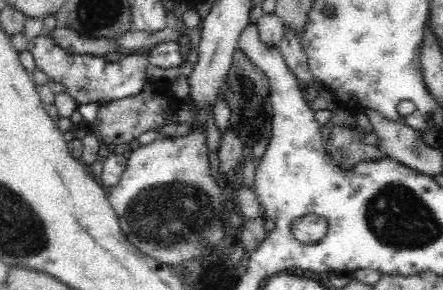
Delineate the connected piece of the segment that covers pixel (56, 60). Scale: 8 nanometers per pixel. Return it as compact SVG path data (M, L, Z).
M43 32L27 41L26 50L32 54L35 67L45 73L48 80L64 85L67 95L75 99L78 106L92 103L103 106L127 98L134 100L142 94L145 84L149 81L146 76L148 49L137 50L137 56L132 53L118 62L110 62L98 56L58 50L53 38L47 32Z

